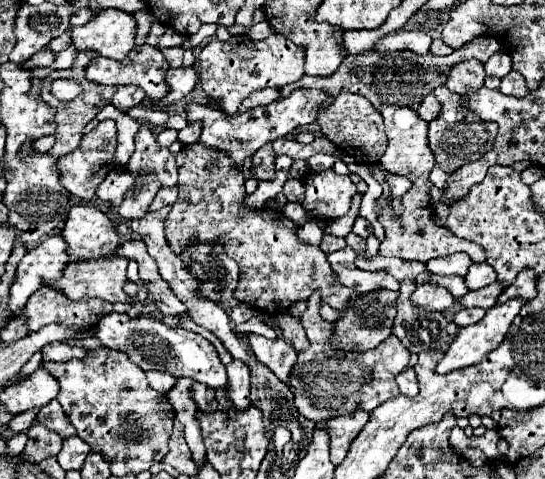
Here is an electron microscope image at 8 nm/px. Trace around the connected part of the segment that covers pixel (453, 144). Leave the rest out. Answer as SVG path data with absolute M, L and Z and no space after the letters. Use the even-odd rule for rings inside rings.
M447 86L435 88L433 92L437 94L437 98L443 106L441 106L439 116L429 122L429 148L435 156L435 166L431 170L431 182L437 188L443 188L447 176L455 168L461 168L467 162L479 160L485 152L489 152L493 148L493 140L497 136L497 124L481 120L475 112L471 112L467 106L463 106L461 98L457 94L451 94L447 90Z

